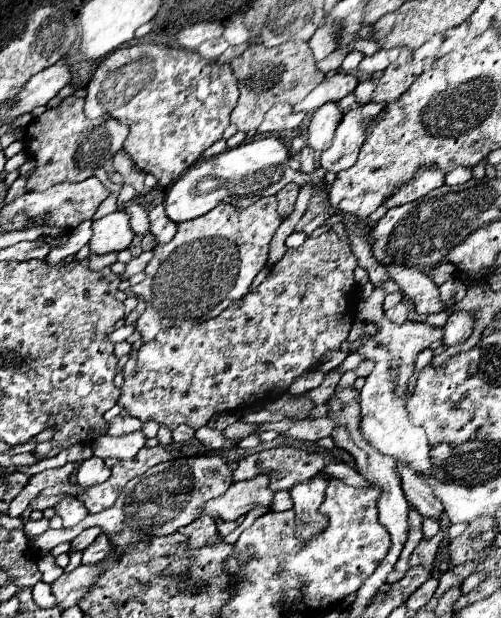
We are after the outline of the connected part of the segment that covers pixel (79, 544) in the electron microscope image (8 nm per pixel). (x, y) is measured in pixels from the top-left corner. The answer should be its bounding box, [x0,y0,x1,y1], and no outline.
[71,528,101,550]

